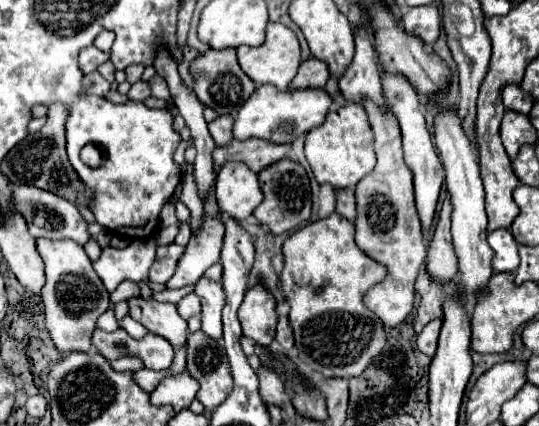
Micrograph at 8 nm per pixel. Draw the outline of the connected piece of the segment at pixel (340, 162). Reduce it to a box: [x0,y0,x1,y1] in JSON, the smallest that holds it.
[305,102,375,188]

